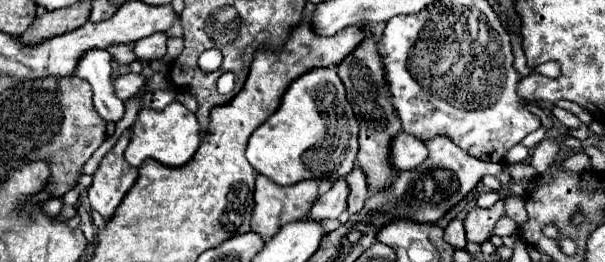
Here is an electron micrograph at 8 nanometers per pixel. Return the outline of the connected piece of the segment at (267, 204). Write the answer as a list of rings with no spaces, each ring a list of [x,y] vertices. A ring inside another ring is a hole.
[[[257,176],[255,182],[255,208],[253,208],[253,232],[265,236],[265,240],[273,238],[283,224],[301,220],[307,216],[311,202],[319,196],[319,182],[317,180],[301,180],[293,186],[279,186],[267,176]]]

